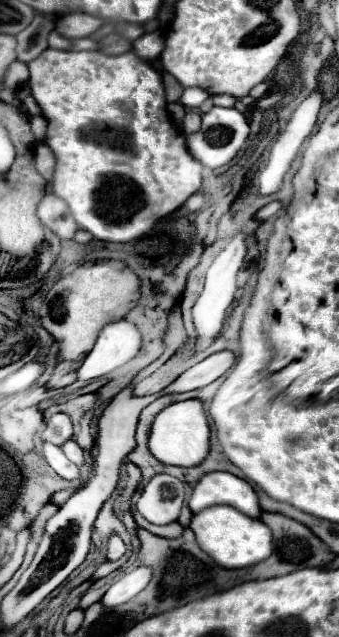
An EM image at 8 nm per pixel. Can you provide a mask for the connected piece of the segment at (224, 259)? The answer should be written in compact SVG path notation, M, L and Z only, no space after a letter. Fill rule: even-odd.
M236 235L228 245L226 249L214 259L212 267L208 269L206 273L206 283L204 283L204 291L200 293L198 301L194 303L192 307L192 321L194 321L194 329L196 329L196 341L194 341L194 351L204 351L212 341L214 337L218 337L220 329L222 329L222 323L224 323L224 317L226 317L226 311L230 309L232 301L234 301L234 293L236 293L236 273L238 269L242 267L244 263L244 255L246 255L246 235Z

